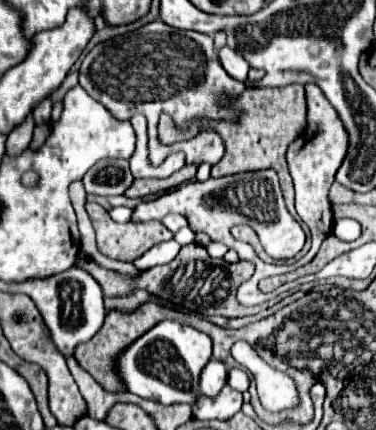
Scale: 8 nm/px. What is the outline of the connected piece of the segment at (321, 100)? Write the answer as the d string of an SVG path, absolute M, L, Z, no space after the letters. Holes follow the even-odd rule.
M306 84L306 102L308 102L306 130L288 146L286 162L288 162L290 176L294 180L294 190L296 190L296 212L308 224L308 228L312 232L312 258L314 258L322 240L332 230L334 216L332 216L332 210L328 210L328 206L330 206L328 190L334 182L336 170L340 168L340 164L344 160L344 154L348 148L348 134L342 128L342 122L338 120L332 104L326 100L324 92L316 84ZM312 118L322 118L322 120L312 120ZM334 142L336 142L336 146L334 146Z

